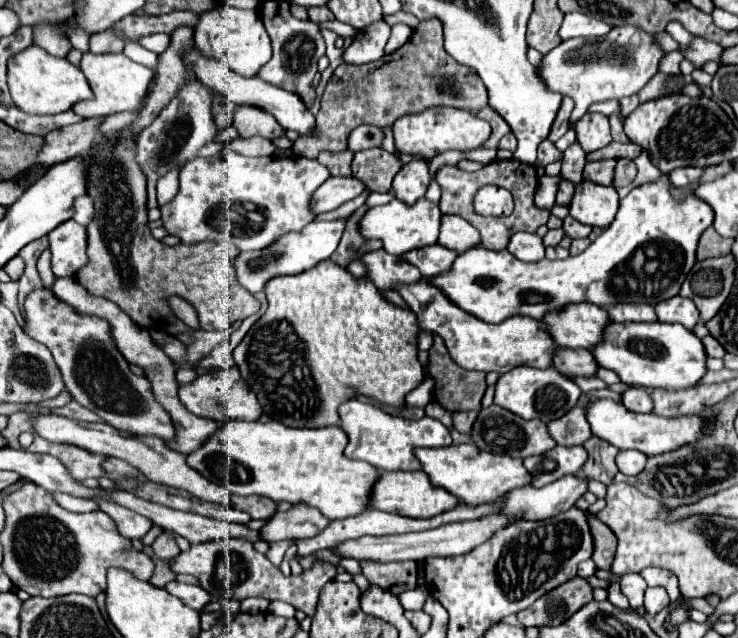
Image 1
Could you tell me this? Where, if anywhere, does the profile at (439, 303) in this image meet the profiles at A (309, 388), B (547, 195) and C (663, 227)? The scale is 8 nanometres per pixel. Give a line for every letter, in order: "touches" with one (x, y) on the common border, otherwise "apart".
A: touches (416, 319)
B: apart
C: touches (474, 315)

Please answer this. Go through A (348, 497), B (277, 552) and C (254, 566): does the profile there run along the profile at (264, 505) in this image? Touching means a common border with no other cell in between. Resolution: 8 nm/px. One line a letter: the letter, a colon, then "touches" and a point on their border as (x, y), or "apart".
A: touches (255, 495)
B: apart
C: apart

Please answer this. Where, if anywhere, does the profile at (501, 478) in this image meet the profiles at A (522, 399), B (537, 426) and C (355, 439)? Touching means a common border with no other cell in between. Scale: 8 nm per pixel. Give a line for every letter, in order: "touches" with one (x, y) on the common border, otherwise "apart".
A: apart
B: touches (495, 452)
C: touches (426, 447)

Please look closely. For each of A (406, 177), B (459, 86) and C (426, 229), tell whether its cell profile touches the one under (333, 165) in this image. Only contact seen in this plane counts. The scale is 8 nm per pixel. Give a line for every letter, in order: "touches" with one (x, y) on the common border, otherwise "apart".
A: apart
B: touches (330, 151)
C: apart

